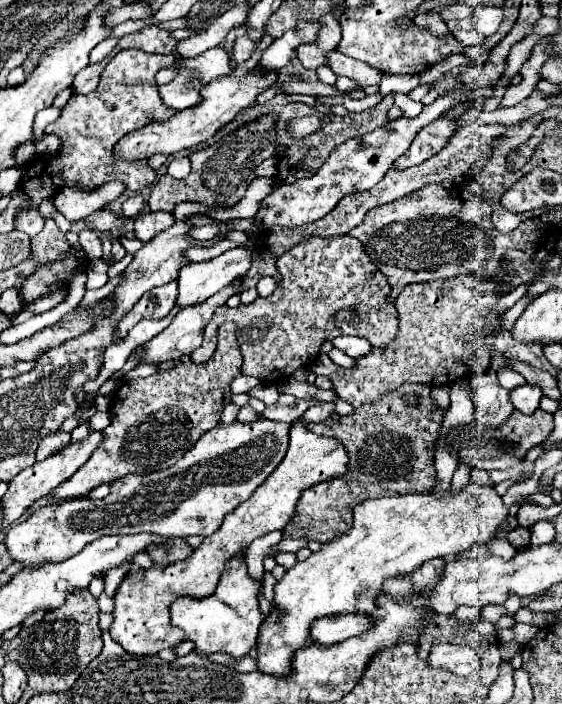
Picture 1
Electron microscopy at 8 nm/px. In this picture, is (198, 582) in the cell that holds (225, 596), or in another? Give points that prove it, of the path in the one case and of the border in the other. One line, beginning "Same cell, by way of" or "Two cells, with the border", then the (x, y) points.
Two cells, with the border (185, 640), (184, 632), (171, 624), (171, 604), (177, 598), (183, 596), (204, 598), (213, 595), (218, 588), (227, 564), (234, 557), (244, 557)

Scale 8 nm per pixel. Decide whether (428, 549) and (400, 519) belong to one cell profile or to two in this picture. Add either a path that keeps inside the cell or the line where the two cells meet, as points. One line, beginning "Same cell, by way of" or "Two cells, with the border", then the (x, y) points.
Same cell, by way of (415, 533)

